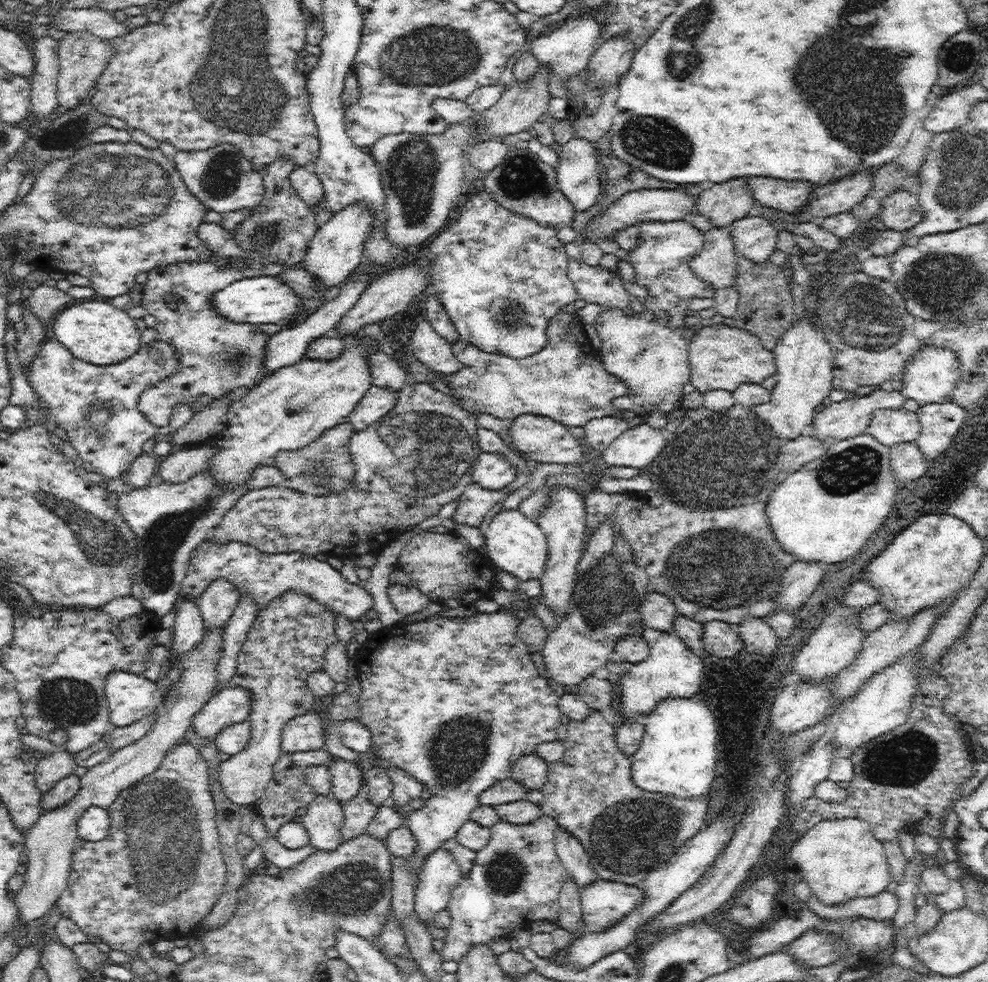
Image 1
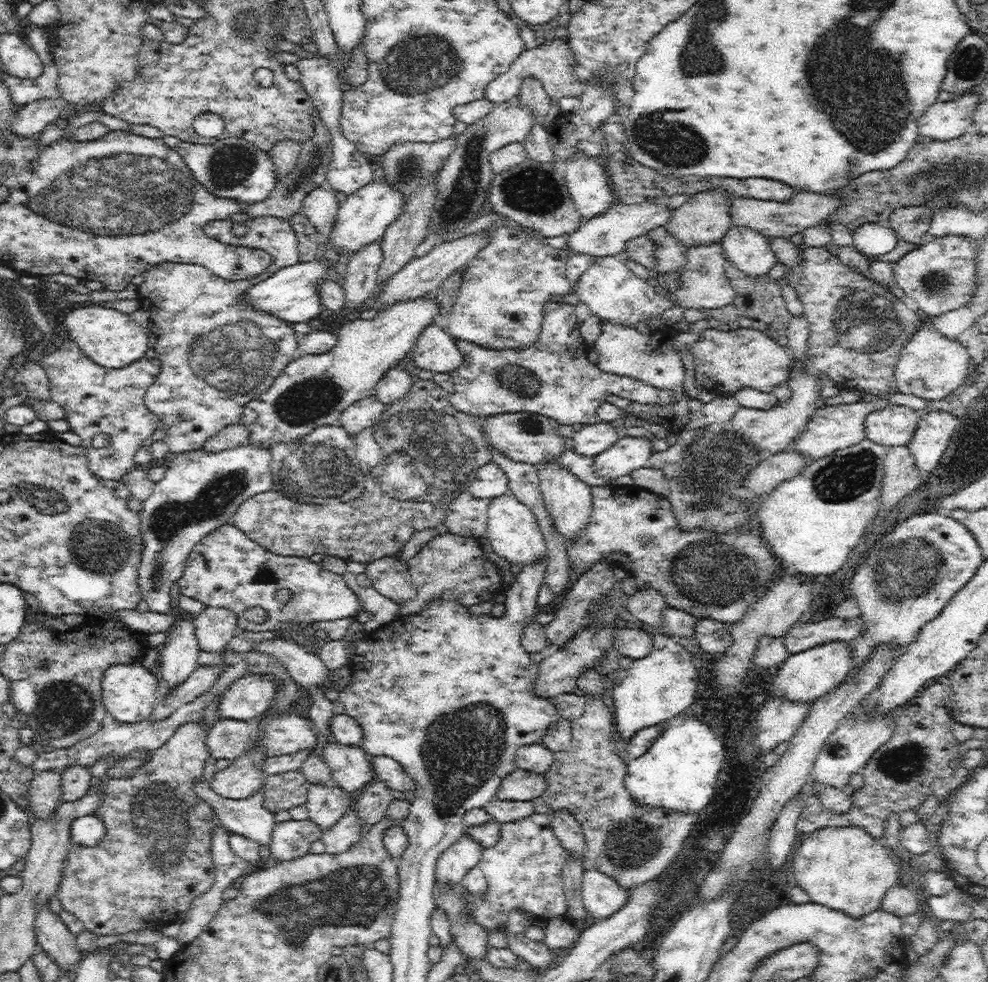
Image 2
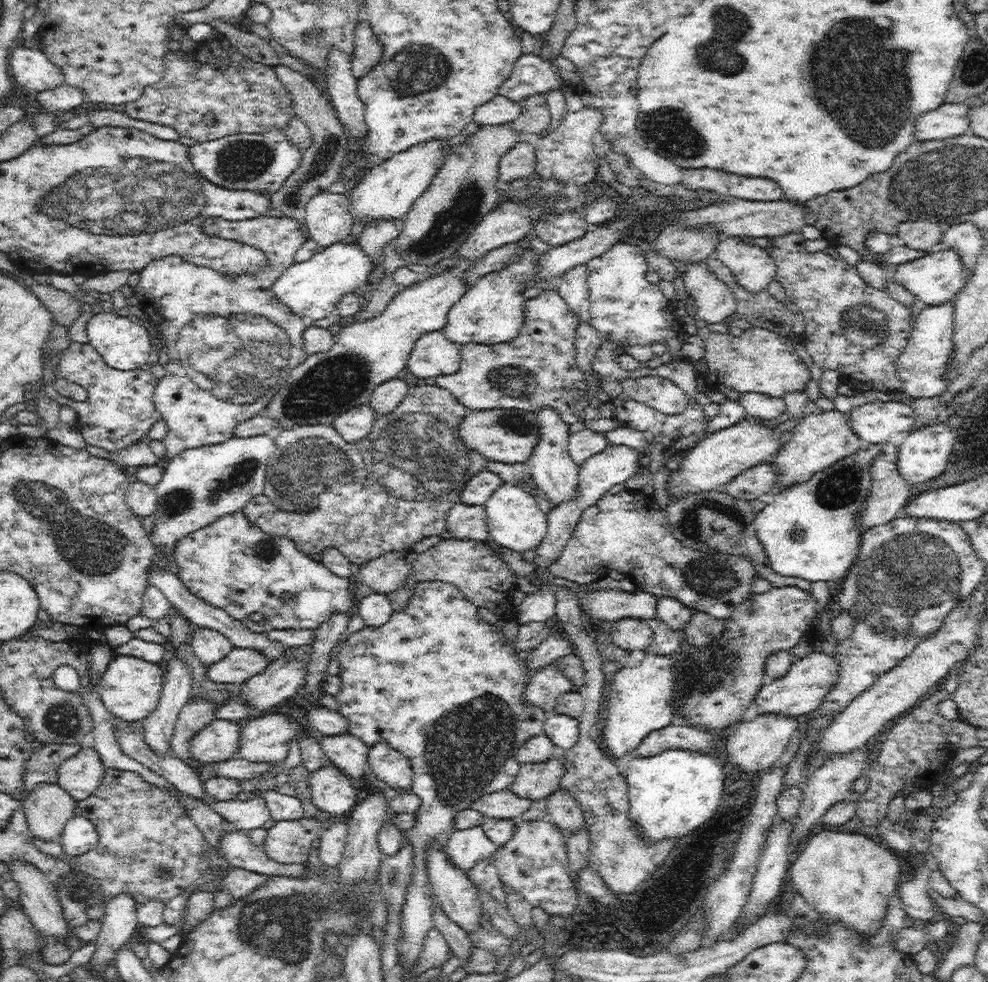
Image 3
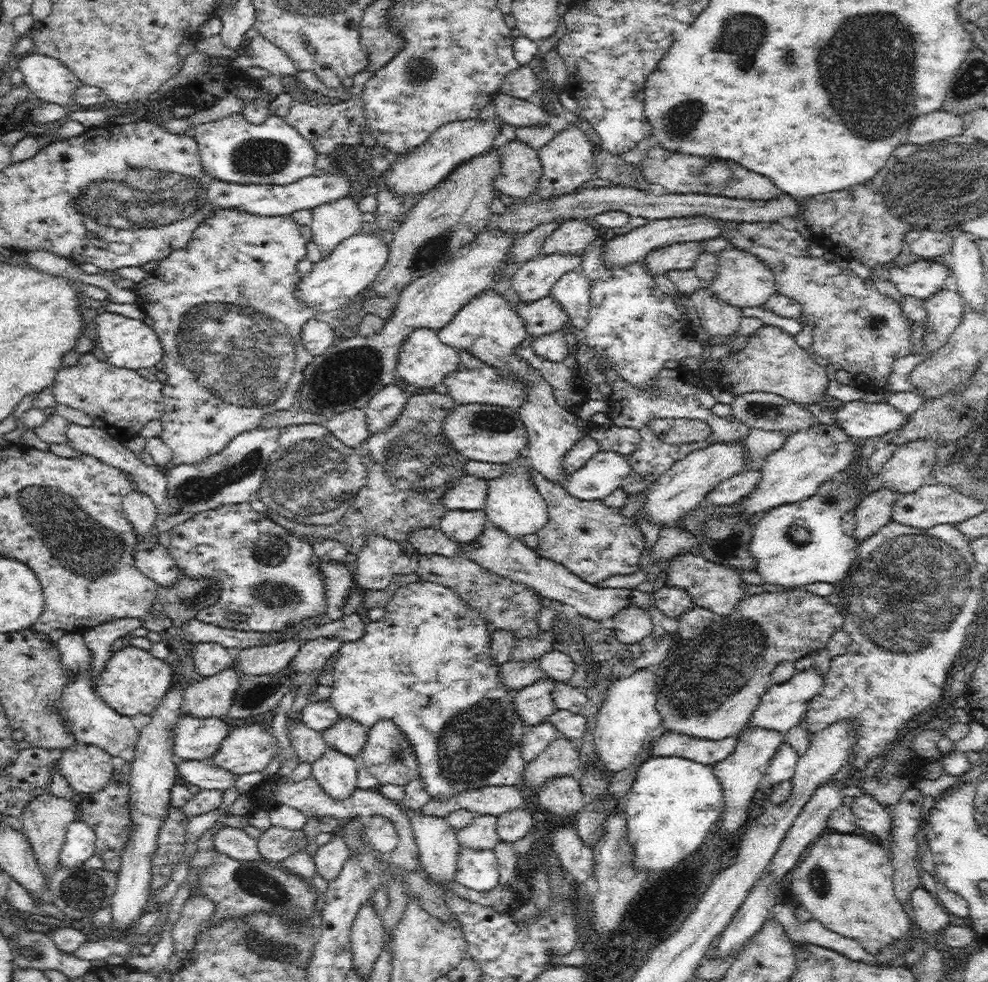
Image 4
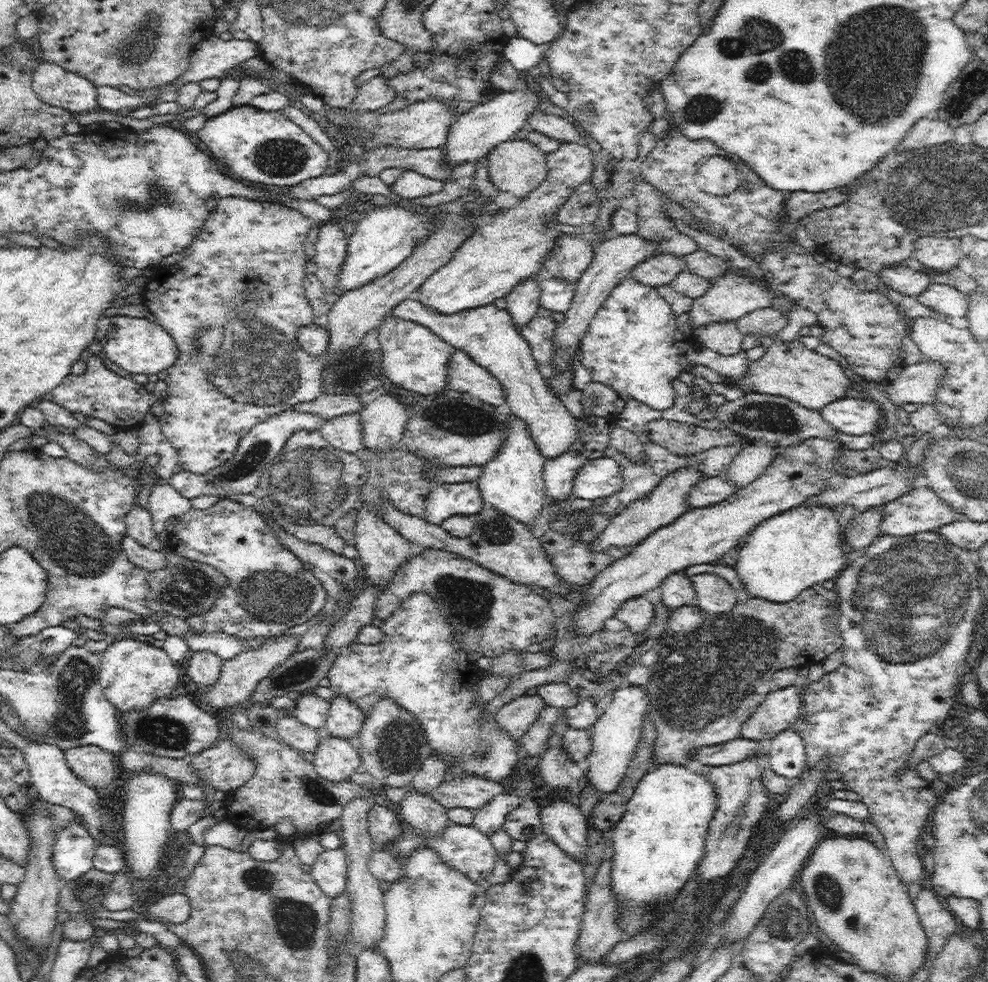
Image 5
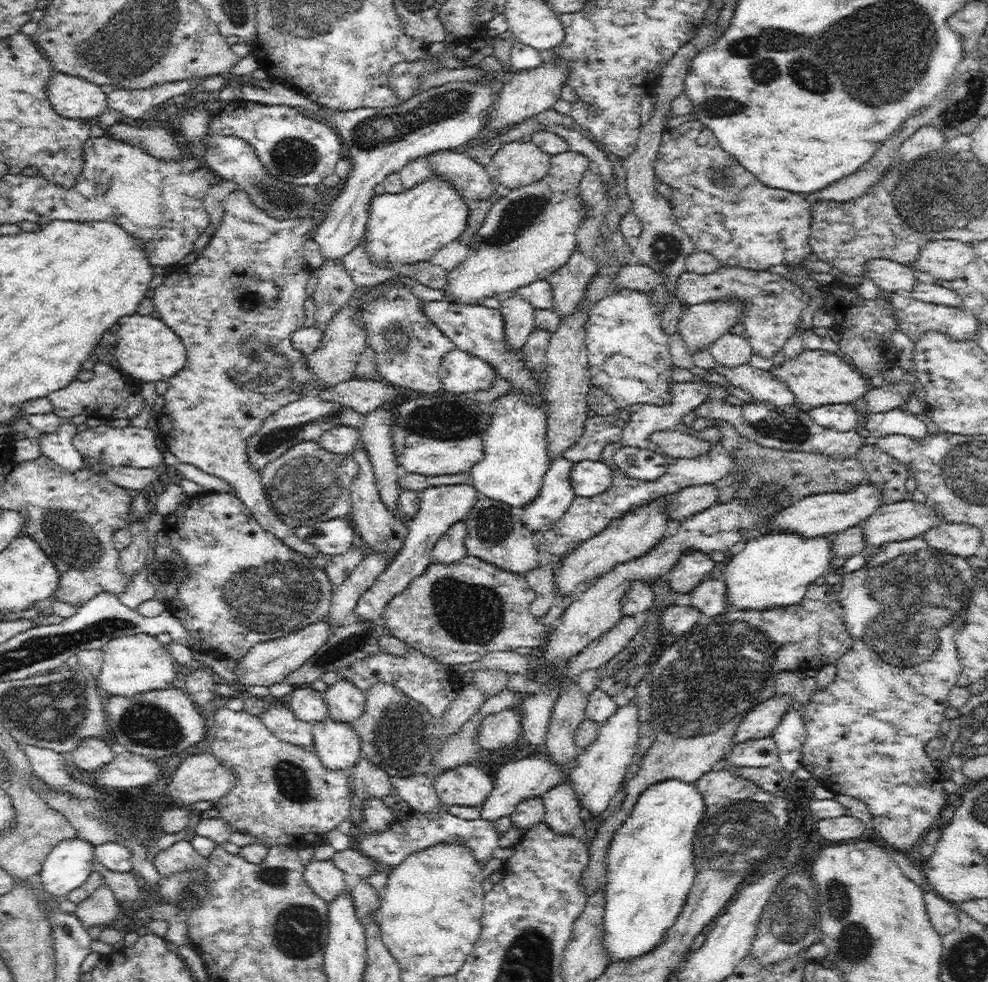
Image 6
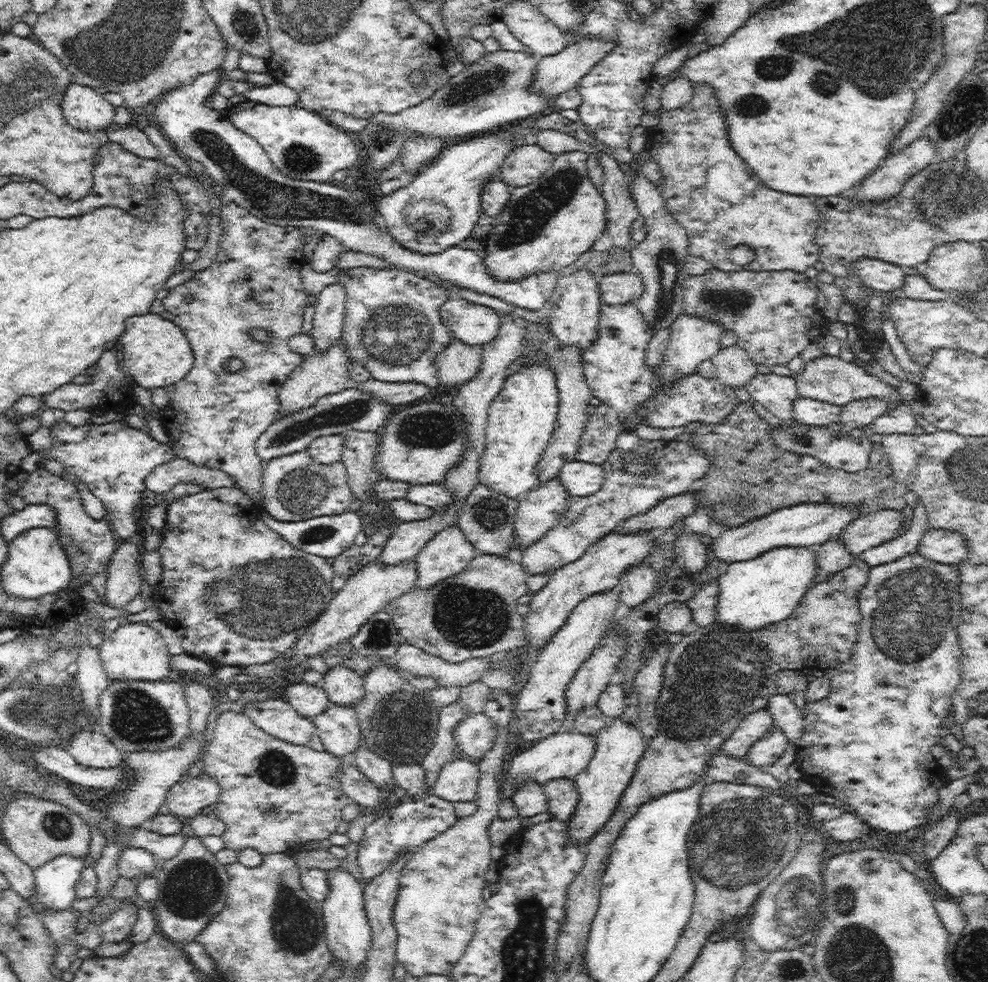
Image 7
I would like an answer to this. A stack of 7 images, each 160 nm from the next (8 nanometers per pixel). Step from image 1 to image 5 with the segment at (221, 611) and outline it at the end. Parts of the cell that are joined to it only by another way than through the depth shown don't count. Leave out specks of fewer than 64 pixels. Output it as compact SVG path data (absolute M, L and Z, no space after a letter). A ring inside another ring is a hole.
M191 652L187 674L198 685L212 687L220 678L223 659L213 652Z

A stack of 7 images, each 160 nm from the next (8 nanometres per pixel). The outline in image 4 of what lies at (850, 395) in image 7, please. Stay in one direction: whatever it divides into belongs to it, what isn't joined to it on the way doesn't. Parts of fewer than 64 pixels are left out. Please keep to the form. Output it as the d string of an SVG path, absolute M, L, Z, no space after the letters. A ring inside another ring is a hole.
M772 325L760 327L747 337L747 345L741 351L731 351L720 362L718 374L713 377L715 387L734 396L746 392L772 392L796 404L817 404L824 400L830 382L825 368L798 346L794 335Z

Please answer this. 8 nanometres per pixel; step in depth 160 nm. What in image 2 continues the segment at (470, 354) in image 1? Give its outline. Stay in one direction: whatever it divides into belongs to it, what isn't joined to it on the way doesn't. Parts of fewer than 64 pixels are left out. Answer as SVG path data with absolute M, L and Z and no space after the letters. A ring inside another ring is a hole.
M546 302L544 321L538 340L527 347L489 349L466 340L455 339L462 353L462 364L450 373L434 373L433 382L448 395L456 410L485 419L497 414L526 411L547 416L559 424L600 422L598 408L607 394L616 394L642 404L676 402L670 390L659 390L636 378L606 373L596 362L588 361L592 348L579 331L575 306L568 302Z

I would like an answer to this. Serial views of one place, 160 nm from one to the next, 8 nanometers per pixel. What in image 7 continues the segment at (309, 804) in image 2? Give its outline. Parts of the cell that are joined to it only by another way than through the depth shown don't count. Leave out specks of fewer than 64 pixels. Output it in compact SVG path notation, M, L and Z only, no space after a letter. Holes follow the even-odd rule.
M331 704L325 711L318 714L312 722L315 725L316 734L322 739L324 752L337 758L355 753L362 743L361 727L353 706Z

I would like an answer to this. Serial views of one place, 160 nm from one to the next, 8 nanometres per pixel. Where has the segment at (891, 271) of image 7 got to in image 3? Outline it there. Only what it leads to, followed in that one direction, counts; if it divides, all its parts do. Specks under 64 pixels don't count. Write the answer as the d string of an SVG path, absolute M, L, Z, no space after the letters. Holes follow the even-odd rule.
M950 248L944 252L928 252L923 258L898 265L894 276L894 282L906 288L927 306L940 306L944 302L952 301L966 281L962 257Z

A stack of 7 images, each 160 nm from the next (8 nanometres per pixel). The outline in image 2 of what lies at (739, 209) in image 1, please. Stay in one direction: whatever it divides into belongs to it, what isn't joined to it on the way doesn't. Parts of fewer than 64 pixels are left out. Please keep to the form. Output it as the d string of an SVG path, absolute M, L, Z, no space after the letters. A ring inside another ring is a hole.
M720 189L697 192L694 196L688 197L680 207L673 210L670 220L664 227L684 247L690 248L710 245L711 243L721 243L732 223L730 214L732 199L733 195L731 193Z

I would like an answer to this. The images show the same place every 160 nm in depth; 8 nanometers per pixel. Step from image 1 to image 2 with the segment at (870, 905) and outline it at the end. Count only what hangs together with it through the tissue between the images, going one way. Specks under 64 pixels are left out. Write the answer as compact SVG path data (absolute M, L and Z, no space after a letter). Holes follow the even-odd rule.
M896 884L886 890L880 909L894 913L899 917L912 914L920 909L925 908L925 900L921 896L921 888L900 886Z

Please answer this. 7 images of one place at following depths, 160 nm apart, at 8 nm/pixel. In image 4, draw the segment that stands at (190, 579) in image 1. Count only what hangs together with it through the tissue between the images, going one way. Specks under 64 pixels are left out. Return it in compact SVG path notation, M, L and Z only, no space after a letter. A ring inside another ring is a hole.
M238 503L238 504L227 504L215 509L205 510L204 512L198 512L193 518L186 520L183 524L176 525L170 531L171 546L169 547L169 553L172 555L172 559L176 561L176 565L184 575L188 577L214 577L220 581L220 598L216 604L208 606L207 609L196 615L196 619L202 622L208 622L210 624L222 626L224 628L231 628L232 630L254 630L256 632L281 632L286 628L290 628L294 623L302 621L313 621L318 617L321 617L326 610L326 589L323 581L323 574L318 568L310 564L310 557L314 554L313 546L308 540L300 539L296 534L290 532L288 529L278 525L276 522L270 520L266 514L255 511L250 503ZM228 612L238 612L246 614L247 620L242 622L235 622L226 617Z

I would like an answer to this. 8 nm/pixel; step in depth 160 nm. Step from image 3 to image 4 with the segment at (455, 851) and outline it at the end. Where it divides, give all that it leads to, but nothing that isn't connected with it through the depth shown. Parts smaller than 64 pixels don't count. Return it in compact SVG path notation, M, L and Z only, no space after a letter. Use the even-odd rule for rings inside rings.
M478 815L472 822L456 832L460 847L478 850L492 849L500 842L496 832L496 815Z

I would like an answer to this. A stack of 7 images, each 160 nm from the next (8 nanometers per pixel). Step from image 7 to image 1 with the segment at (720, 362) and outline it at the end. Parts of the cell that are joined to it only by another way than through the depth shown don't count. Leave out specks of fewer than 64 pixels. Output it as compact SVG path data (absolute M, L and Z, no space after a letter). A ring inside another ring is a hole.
M712 227L703 232L702 252L689 263L696 277L715 290L734 287L739 255L730 228Z

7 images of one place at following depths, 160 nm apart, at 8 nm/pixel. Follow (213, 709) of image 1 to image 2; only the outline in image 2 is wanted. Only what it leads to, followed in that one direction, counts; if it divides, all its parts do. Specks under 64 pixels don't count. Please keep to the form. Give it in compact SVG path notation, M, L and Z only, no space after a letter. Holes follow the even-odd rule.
M248 673L235 680L223 693L218 704L221 718L254 721L266 713L276 696L276 683L268 675Z

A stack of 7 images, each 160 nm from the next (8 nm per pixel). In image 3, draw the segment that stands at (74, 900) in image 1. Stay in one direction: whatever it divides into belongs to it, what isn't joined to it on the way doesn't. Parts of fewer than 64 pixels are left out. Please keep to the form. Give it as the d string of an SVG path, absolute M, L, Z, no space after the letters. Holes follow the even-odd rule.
M190 699L180 711L172 738L172 755L181 758L191 766L197 766L194 757L190 755L190 742L192 738L211 724L215 718L214 705L206 699ZM108 768L104 772L100 787L89 798L77 802L75 814L91 820L99 836L98 844L93 850L84 855L65 856L72 867L71 872L90 874L98 879L102 888L102 896L98 898L98 902L86 908L88 920L102 922L105 904L123 892L130 893L134 897L137 910L141 904L149 900L155 899L167 903L186 888L190 890L192 884L193 886L204 884L204 873L208 869L213 869L208 865L210 845L206 842L203 832L184 810L180 796L184 794L180 794L178 790L166 791L146 783L141 774Z

